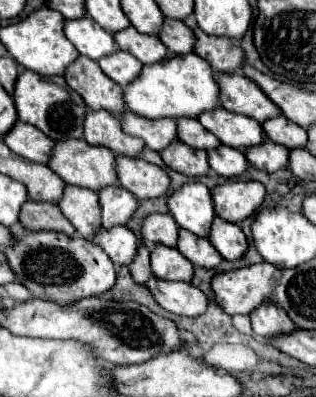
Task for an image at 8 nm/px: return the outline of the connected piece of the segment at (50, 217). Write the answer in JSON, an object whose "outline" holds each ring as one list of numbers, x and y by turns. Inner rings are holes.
{"outline":[[27,199,25,207,21,207,19,221,23,227,33,229,33,231,49,229,49,231,61,231,69,237,75,233,73,225,63,217,61,209,53,203,37,203,37,201]]}

